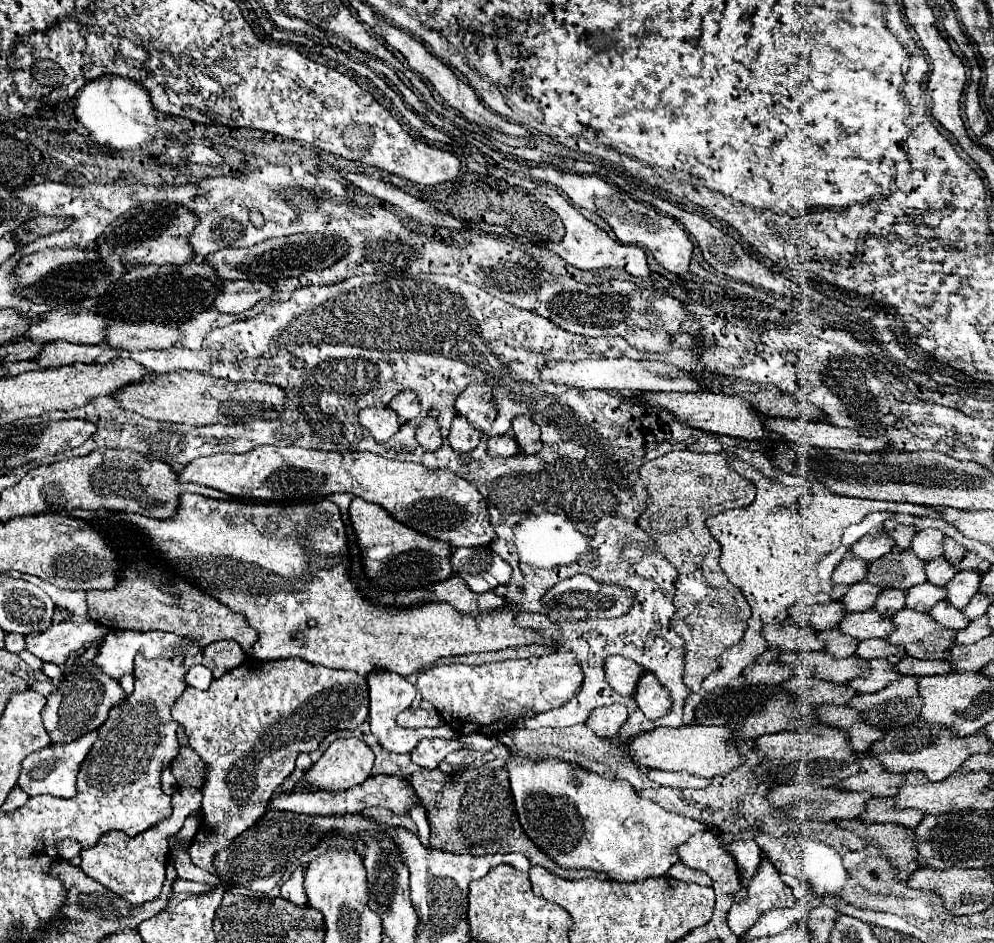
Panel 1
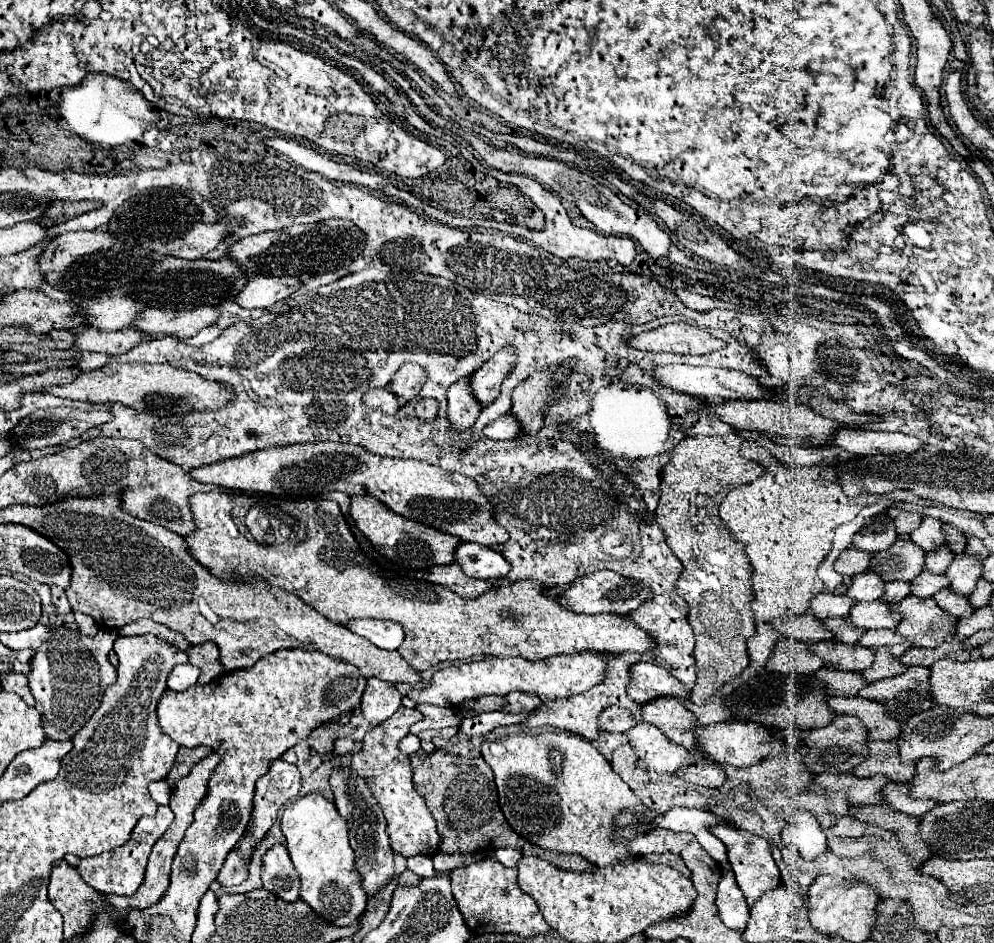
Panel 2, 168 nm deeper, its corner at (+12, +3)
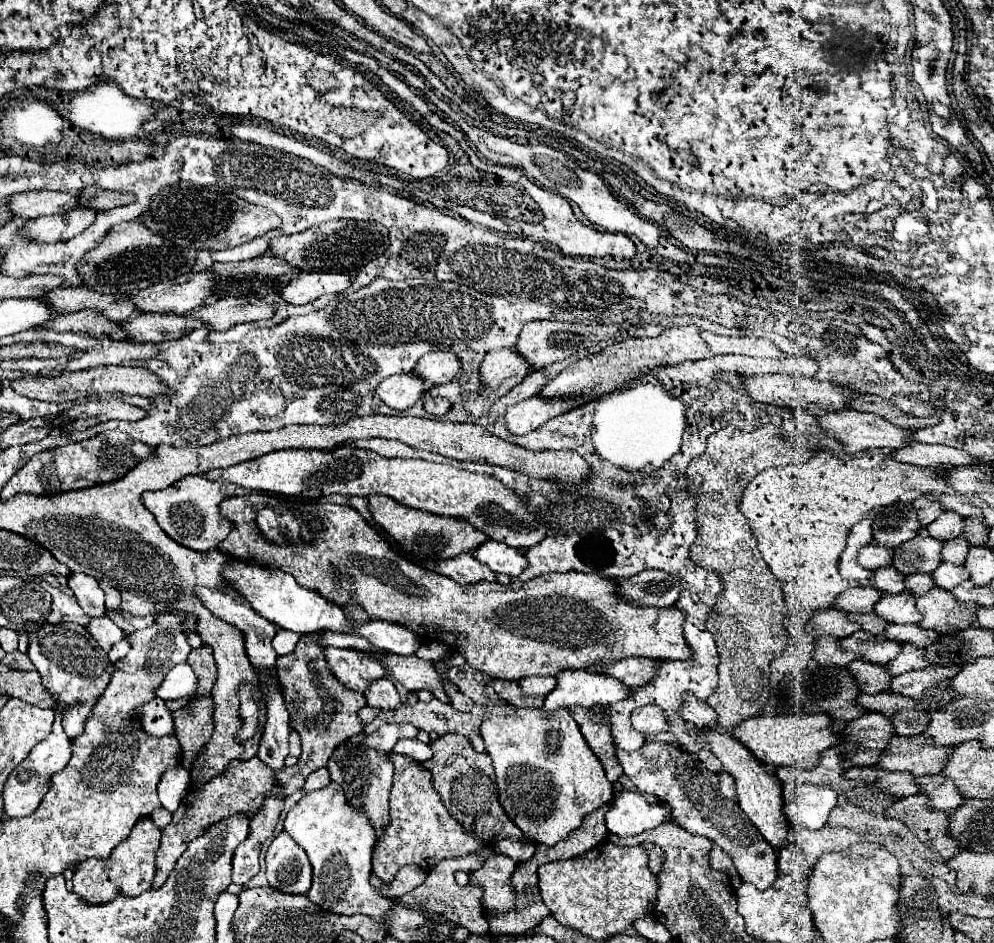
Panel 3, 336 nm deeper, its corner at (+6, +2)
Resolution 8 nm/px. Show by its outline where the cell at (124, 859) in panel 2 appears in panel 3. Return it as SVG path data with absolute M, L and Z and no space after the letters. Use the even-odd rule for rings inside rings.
M151 819L139 821L137 827L133 827L131 835L119 843L107 859L87 859L81 863L77 873L73 875L73 891L85 901L103 905L109 903L113 897L125 895L125 897L137 897L143 891L151 889L153 877L155 877L155 853L159 849L161 831L153 825Z

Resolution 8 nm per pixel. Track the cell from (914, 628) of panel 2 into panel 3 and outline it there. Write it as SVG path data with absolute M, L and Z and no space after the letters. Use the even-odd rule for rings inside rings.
M933 587L927 595L917 599L917 607L923 615L923 621L919 627L923 629L935 629L939 635L945 635L949 631L961 631L969 625L977 625L977 605L975 603L963 603L953 597L951 591L943 587Z

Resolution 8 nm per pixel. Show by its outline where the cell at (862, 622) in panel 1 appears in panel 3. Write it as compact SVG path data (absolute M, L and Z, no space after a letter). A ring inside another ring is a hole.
M897 593L897 595L883 595L875 605L875 613L883 615L889 623L919 623L921 613L915 607L915 597L911 593Z

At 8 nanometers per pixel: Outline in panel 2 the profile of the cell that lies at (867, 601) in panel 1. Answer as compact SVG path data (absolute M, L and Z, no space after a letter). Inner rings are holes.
M863 572L853 576L851 586L847 588L847 596L855 602L871 602L879 600L883 596L883 582L879 580L877 574Z

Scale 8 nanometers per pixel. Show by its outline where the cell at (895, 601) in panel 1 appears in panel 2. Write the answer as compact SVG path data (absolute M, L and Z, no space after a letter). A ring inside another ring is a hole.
M891 582L891 584L885 584L885 594L883 594L881 600L897 604L905 596L909 596L909 584L905 584L905 582Z

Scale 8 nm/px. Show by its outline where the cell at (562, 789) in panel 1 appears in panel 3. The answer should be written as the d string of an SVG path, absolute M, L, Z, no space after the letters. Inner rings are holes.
M505 701L497 703L485 715L481 723L481 735L497 773L499 803L509 819L523 831L523 835L535 843L555 845L557 841L565 839L569 831L577 829L581 825L581 819L589 811L613 799L613 785L607 781L601 763L597 763L597 757L593 755L593 751L589 751L589 745L585 743L575 719L565 707L553 713L545 713L543 709L531 707L519 709Z

